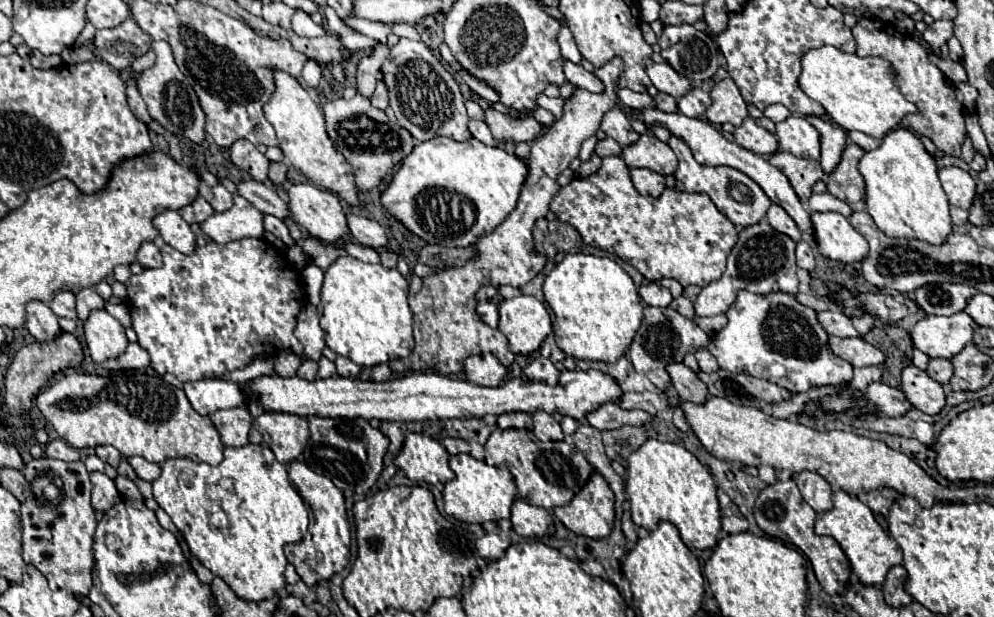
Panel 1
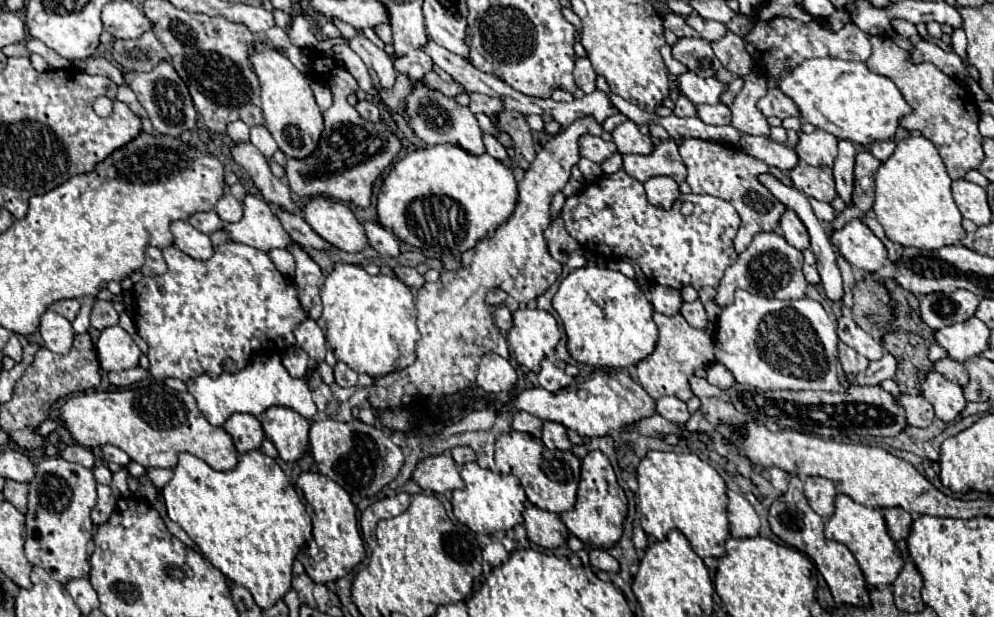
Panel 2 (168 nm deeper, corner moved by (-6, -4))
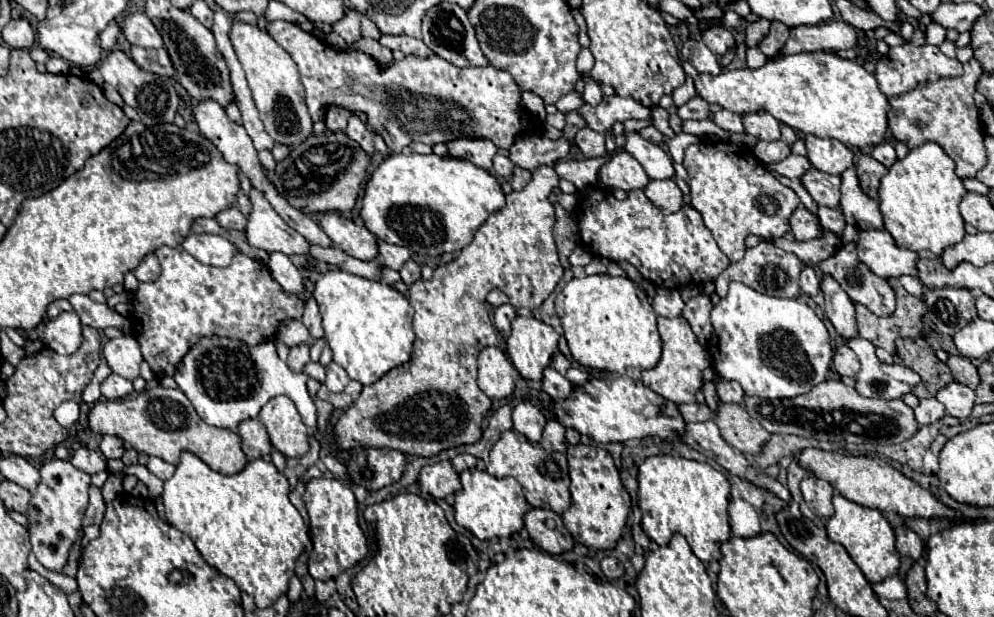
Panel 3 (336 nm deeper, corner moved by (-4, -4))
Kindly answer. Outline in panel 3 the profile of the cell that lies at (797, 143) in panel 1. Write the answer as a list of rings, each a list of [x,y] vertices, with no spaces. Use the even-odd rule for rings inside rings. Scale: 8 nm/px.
[[[806,135],[806,149],[812,167],[822,173],[842,175],[854,165],[854,151],[836,139],[820,139],[814,135]]]

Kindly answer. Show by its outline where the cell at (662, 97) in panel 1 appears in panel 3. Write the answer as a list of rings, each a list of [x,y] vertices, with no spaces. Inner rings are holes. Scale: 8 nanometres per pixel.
[[[696,95],[686,105],[678,107],[678,115],[680,115],[680,119],[708,119],[708,115],[710,115],[708,103]]]

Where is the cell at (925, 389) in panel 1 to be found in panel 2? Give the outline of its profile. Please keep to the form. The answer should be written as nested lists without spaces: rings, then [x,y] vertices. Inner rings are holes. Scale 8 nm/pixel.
[[[930,371],[922,379],[922,397],[934,405],[934,413],[940,421],[948,423],[960,415],[966,405],[962,387],[958,383],[946,381],[936,371]]]

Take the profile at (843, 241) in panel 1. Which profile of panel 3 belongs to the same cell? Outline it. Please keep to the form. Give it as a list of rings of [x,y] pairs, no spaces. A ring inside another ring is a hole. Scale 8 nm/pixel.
[[[860,231],[858,259],[876,275],[888,279],[916,275],[916,263],[920,255],[898,247],[888,231]]]

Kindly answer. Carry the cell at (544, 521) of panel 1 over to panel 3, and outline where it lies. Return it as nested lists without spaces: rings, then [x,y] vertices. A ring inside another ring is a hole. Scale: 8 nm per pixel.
[[[530,509],[524,515],[530,539],[550,555],[562,555],[574,547],[574,539],[562,523],[562,517],[548,509]]]

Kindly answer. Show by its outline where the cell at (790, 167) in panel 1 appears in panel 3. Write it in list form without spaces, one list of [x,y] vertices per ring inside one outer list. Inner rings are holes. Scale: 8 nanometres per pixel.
[[[812,167],[802,177],[802,183],[818,205],[824,205],[824,207],[838,207],[840,205],[840,177],[838,175],[834,177],[834,175],[822,173]]]

